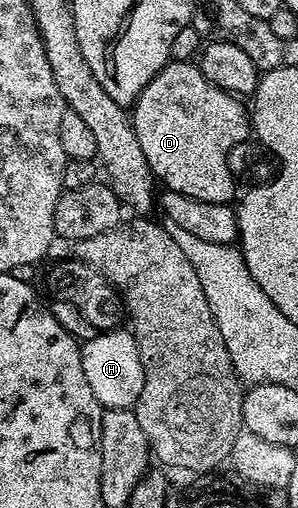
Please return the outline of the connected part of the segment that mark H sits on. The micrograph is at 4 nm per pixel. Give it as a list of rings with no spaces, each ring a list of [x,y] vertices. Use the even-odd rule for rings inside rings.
[[[115,329],[87,339],[81,346],[80,360],[90,391],[103,410],[125,411],[135,408],[145,385],[145,371],[141,363],[137,341],[131,330]]]

